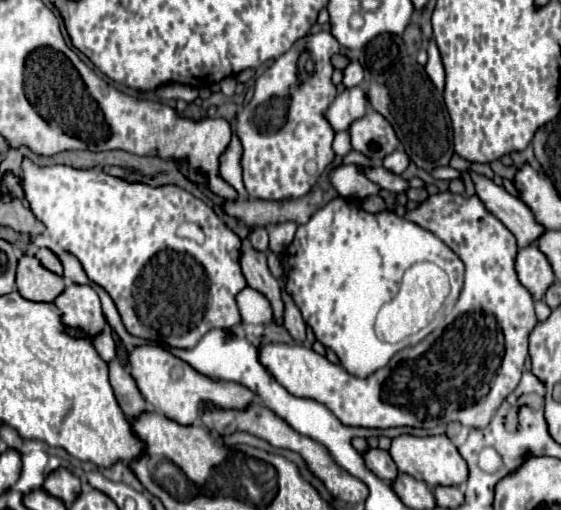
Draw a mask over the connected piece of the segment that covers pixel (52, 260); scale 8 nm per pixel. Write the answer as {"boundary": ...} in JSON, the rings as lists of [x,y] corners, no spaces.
{"boundary":[[[39,249],[39,251],[35,253],[35,257],[37,257],[37,259],[41,261],[41,265],[47,267],[49,271],[53,271],[53,273],[57,273],[57,275],[63,275],[63,265],[61,265],[59,257],[57,257],[51,249]]]}

